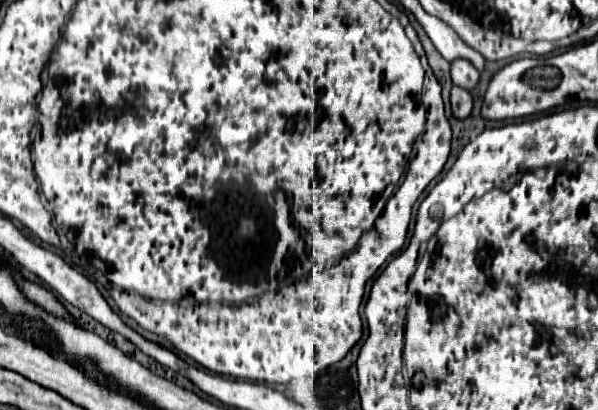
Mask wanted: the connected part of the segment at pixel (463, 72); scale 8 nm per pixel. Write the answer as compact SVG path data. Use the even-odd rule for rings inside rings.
M455 59L455 63L451 61L451 77L453 77L455 85L471 91L477 85L477 81L479 81L479 71L475 71L471 61Z

